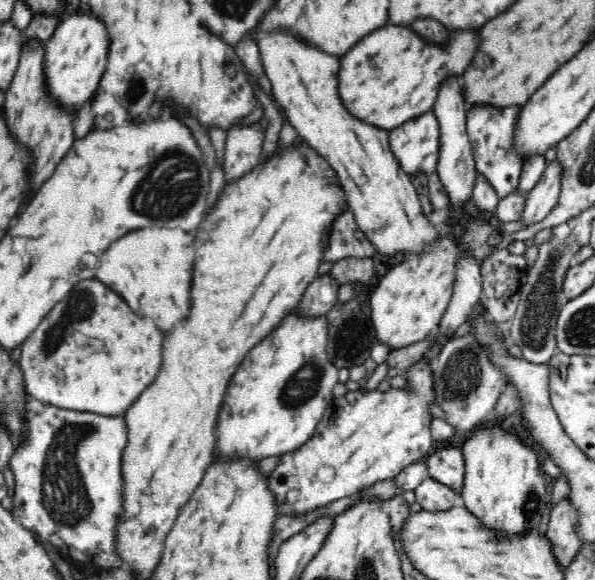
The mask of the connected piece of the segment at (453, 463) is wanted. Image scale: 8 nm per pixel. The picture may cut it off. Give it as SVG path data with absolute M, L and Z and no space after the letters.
M446 445L427 456L426 463L429 477L453 488L454 492L461 492L465 474L462 450Z

